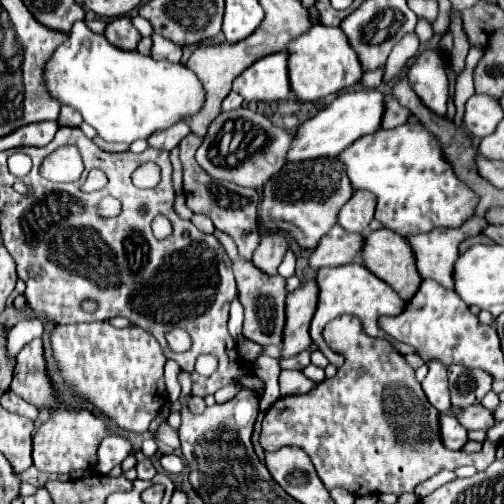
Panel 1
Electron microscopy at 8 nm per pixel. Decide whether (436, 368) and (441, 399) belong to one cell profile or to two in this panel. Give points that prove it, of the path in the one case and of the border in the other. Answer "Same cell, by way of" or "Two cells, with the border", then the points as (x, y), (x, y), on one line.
Same cell, by way of (436, 384)

